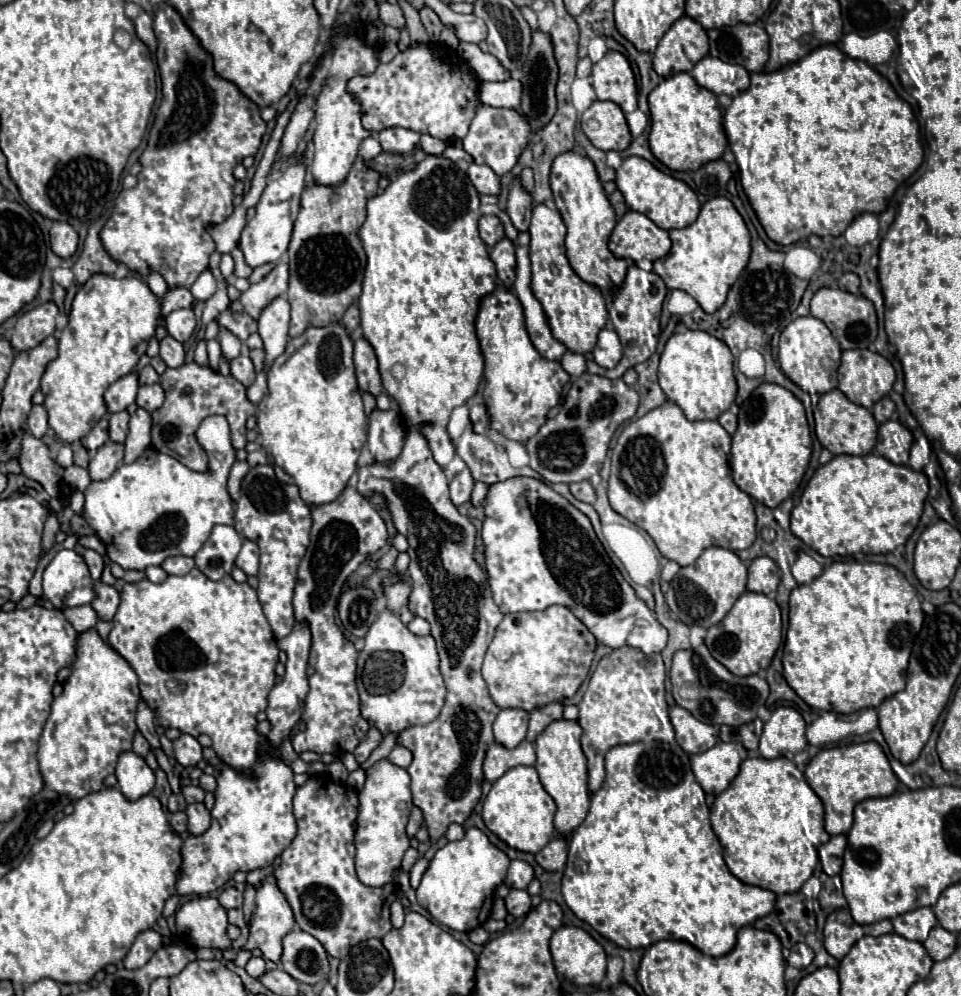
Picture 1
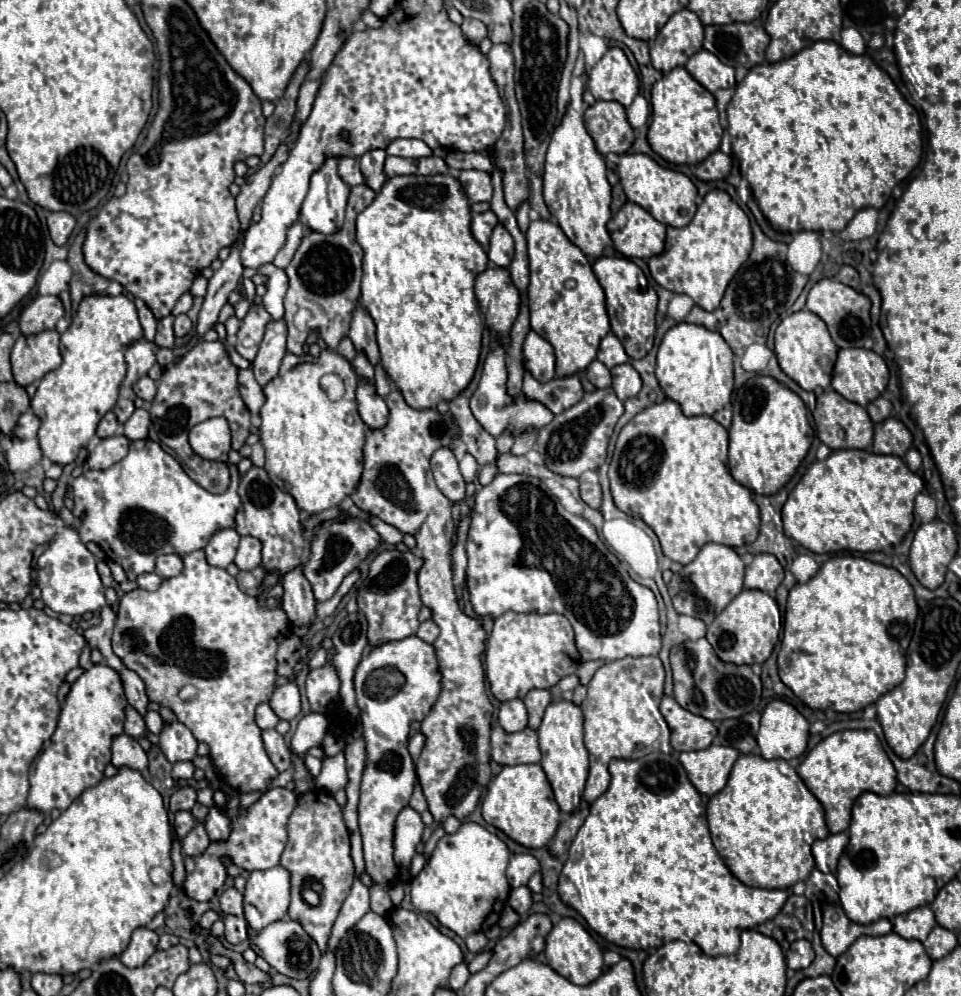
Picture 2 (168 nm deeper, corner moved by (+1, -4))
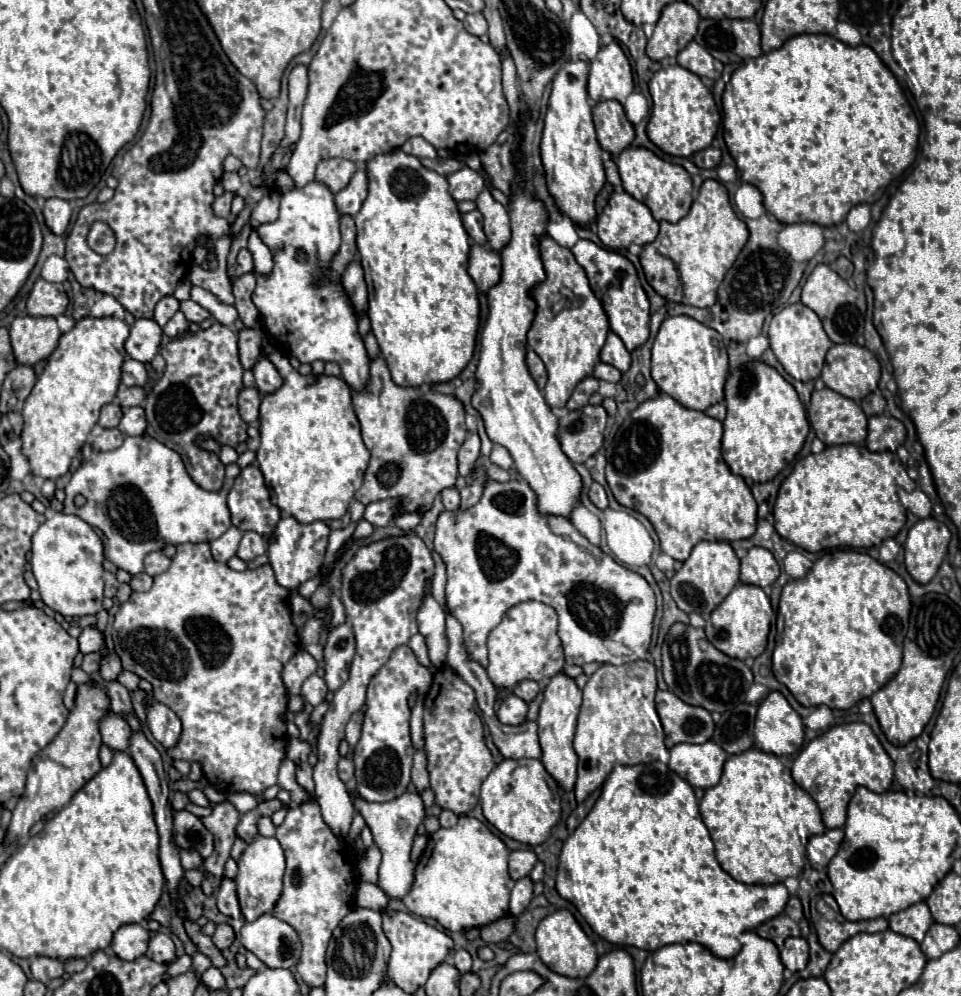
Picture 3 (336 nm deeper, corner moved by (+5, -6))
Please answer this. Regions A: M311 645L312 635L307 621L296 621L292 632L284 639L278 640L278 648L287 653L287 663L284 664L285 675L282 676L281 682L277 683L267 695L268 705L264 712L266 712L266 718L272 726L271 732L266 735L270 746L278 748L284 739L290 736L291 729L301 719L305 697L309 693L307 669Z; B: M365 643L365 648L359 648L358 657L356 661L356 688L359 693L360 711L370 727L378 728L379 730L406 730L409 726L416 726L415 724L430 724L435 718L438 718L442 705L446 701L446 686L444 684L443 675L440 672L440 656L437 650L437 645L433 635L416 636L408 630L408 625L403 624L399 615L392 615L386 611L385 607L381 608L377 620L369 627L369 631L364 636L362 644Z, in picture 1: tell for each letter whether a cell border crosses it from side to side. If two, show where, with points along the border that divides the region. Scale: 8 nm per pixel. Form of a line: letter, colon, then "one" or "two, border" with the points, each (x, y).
A: one
B: one

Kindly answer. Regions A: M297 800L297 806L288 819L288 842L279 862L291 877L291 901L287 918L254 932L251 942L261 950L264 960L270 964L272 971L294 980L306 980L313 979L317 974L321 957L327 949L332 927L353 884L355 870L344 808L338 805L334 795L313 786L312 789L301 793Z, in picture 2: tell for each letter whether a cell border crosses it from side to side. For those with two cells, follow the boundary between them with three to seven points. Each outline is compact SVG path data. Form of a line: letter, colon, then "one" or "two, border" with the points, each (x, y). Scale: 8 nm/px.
A: two, border (287, 918), (295, 919), (322, 953)

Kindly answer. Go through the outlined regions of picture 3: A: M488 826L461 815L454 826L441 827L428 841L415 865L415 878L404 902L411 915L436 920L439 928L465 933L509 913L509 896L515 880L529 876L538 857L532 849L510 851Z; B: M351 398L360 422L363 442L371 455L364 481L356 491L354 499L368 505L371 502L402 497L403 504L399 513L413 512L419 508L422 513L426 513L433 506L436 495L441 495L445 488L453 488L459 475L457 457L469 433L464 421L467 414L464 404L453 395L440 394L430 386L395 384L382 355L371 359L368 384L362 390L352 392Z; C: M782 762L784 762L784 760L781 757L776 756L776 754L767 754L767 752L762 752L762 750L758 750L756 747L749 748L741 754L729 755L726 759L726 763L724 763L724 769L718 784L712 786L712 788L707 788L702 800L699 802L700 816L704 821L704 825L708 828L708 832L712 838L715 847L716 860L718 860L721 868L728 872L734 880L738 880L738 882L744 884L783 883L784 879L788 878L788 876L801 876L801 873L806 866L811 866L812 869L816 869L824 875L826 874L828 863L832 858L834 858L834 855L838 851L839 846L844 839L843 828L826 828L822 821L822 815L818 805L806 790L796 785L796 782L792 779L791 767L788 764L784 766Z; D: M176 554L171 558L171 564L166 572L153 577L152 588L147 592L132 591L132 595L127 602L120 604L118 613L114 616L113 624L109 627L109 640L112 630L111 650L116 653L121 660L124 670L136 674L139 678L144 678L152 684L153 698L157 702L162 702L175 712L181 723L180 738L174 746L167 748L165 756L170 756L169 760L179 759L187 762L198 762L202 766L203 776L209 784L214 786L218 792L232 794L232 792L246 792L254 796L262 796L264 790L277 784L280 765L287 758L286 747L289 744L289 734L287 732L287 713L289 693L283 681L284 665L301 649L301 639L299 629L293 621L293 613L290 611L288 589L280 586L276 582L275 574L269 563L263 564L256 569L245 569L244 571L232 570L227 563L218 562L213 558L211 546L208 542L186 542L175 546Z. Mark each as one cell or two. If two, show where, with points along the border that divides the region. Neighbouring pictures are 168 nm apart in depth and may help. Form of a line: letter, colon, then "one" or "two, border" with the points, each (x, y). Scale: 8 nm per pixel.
A: two, border (511, 851), (508, 856), (507, 866), (509, 876), (514, 881)
B: one
C: two, border (827, 829), (812, 835), (806, 841), (805, 851), (808, 865)
D: one

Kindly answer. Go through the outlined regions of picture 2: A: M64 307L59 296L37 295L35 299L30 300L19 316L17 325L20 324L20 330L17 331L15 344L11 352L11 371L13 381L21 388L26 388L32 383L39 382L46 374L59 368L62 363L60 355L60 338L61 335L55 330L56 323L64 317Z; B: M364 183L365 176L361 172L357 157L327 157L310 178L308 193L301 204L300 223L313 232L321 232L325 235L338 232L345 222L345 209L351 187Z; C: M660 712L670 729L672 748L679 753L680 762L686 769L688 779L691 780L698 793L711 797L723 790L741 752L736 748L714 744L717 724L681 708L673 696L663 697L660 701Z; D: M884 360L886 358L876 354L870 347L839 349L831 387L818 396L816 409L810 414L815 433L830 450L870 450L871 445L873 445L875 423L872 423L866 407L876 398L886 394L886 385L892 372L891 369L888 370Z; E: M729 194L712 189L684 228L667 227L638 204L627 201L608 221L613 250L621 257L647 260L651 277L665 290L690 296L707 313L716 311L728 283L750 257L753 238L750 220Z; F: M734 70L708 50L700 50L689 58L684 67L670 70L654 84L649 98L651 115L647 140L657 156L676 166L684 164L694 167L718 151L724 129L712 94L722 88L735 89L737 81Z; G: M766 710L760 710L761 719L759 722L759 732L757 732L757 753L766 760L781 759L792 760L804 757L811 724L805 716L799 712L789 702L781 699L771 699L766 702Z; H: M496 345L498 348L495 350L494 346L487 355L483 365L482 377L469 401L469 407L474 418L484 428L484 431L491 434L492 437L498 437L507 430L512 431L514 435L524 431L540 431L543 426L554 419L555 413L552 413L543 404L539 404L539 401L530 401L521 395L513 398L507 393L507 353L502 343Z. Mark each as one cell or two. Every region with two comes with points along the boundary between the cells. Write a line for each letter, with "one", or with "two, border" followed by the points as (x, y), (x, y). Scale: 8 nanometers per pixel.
A: two, border (54, 329), (46, 329), (31, 335), (17, 334)
B: two, border (343, 158), (336, 164), (336, 171), (340, 178), (350, 187)
C: two, border (713, 744), (704, 749), (686, 750), (679, 753)
D: two, border (831, 386), (843, 397), (865, 408)
E: two, border (667, 227), (663, 249), (656, 255), (651, 255), (646, 259)
F: two, border (682, 67), (697, 81), (712, 93)
G: one
H: one

